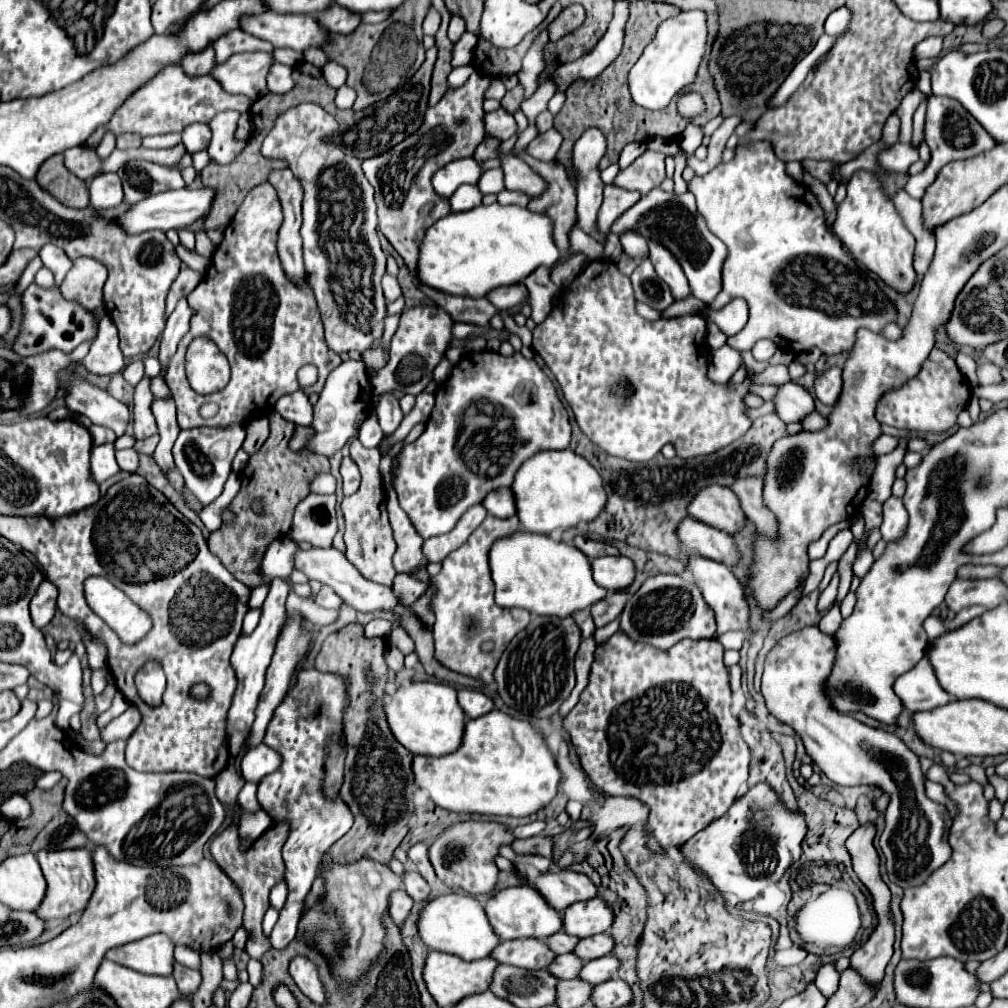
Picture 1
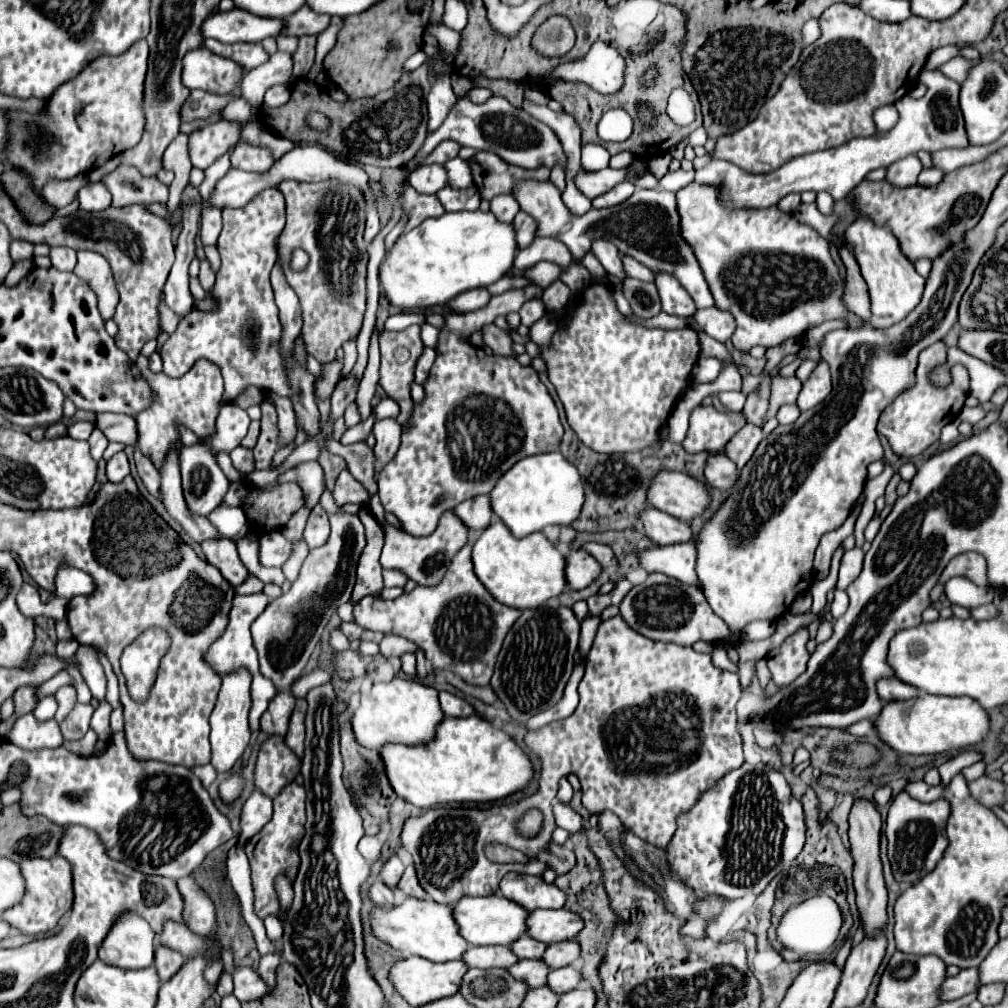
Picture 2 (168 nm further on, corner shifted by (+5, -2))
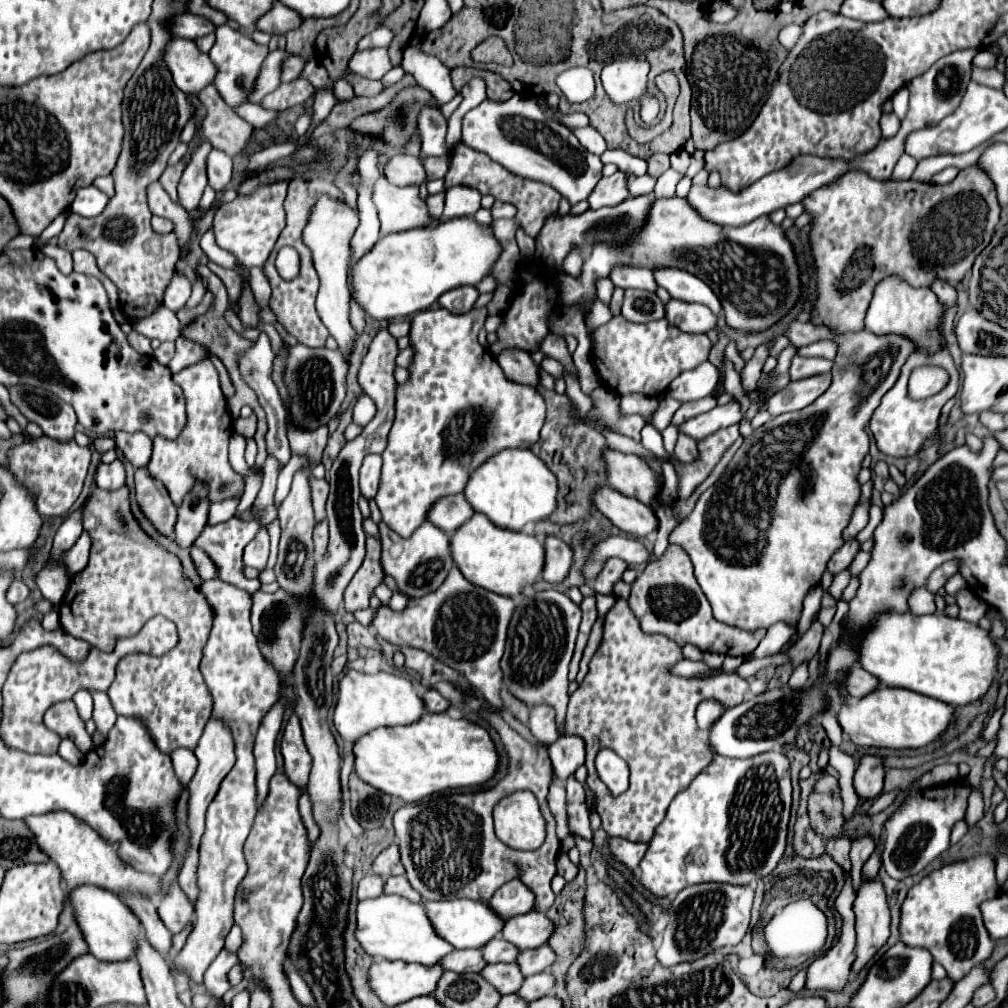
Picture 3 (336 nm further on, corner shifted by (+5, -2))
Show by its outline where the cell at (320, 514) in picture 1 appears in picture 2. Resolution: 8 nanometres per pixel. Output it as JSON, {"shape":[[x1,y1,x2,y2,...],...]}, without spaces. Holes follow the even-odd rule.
{"shape":[[318,504,310,516,308,516,308,524,304,530,304,540,308,544,308,548,318,548,324,544,324,540,330,534,330,524,328,524,328,514,326,510]]}

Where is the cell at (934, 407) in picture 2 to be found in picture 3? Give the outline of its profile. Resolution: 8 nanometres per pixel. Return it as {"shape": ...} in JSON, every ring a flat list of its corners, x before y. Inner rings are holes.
{"shape":[[942,348,942,350,938,350,932,356,926,356,926,354,920,354,920,352,910,354,910,358,904,362,904,366,900,370,900,376,898,376,896,384,884,394,880,406,874,410,872,420,870,420,870,430,874,434,874,440,876,440,876,446,880,448,880,452,884,452,888,456,894,456,894,458,916,456,920,452,922,444,926,440,934,438,936,432,940,430,940,422,938,422,940,420,940,410,950,398,954,398,956,390,958,390,958,370,956,370,956,366,952,362,952,356,948,354,948,348],[918,366,942,366,948,372,948,376,950,376,948,384,934,396,928,396,924,400,912,400,908,396,908,388,906,386,908,386,910,372,914,368,918,368]]}

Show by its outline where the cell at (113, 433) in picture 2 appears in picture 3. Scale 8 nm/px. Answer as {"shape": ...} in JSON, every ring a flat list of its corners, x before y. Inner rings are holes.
{"shape":[[116,432,114,440,116,440,116,448,134,468,144,468,148,464,152,456,152,440,148,436,142,436,142,432,136,434]]}

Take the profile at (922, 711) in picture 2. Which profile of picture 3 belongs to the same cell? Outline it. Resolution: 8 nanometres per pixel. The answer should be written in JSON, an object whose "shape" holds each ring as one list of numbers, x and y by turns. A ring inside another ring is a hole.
{"shape":[[878,686,858,702,838,708,838,724,850,742,862,748,920,748,936,740,952,722,954,708,906,688]]}

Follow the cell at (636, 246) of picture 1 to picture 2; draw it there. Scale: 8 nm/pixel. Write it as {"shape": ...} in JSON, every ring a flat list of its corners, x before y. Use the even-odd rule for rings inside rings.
{"shape":[[622,254,622,266,626,268,624,272,626,272,626,276,634,276,634,278,640,278,640,280,652,280,652,272,648,272,638,260,634,260,634,258,628,258,628,256,624,256]]}

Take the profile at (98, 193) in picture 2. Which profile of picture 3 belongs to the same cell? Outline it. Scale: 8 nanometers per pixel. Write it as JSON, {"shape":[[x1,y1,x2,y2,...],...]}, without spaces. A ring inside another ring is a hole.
{"shape":[[86,186,76,192,70,210,84,218,96,218,106,208,106,204,108,204,108,196,104,192,100,192,94,186]]}

